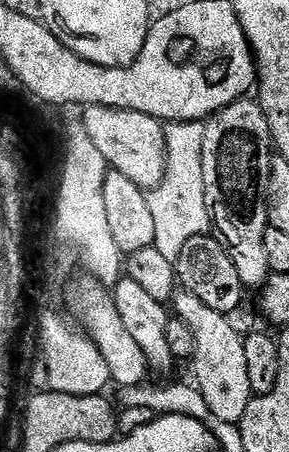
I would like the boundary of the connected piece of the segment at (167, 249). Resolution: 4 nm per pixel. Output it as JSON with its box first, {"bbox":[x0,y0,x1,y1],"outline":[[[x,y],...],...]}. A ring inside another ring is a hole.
{"bbox":[146,123,211,261],"outline":[[[166,123],[164,133],[165,163],[162,179],[157,187],[149,188],[146,201],[152,213],[152,222],[156,224],[154,245],[160,254],[171,261],[178,259],[180,249],[192,237],[207,234],[211,230],[210,214],[204,201],[204,169],[202,154],[204,153],[204,133],[206,123]]]}

